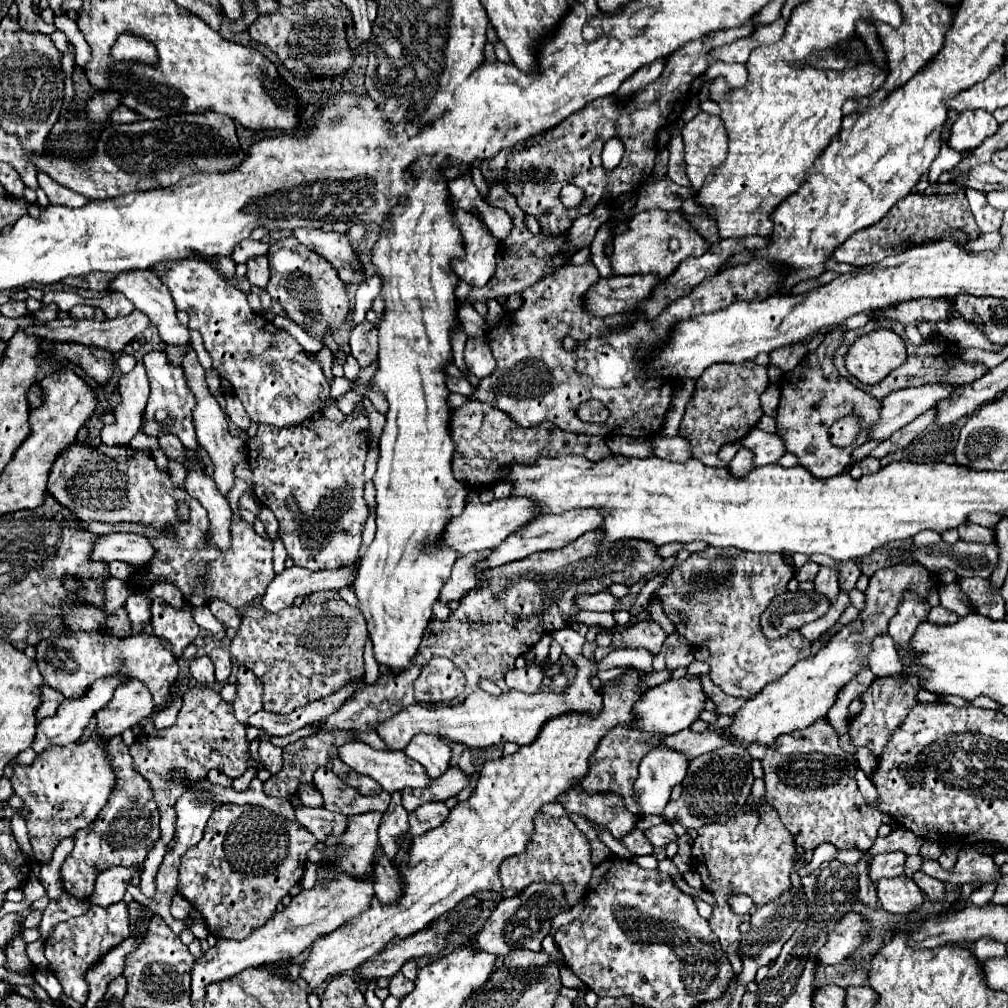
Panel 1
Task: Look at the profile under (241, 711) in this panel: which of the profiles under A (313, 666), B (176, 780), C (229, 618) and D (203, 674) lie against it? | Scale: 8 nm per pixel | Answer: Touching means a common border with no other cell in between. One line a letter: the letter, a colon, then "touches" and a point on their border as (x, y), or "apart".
A: touches (258, 679)
B: touches (235, 717)
C: apart
D: apart

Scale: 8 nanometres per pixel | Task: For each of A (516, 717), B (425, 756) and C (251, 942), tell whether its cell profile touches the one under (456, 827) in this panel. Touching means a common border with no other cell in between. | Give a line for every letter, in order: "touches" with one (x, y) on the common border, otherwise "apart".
A: touches (565, 713)
B: apart
C: touches (345, 922)

